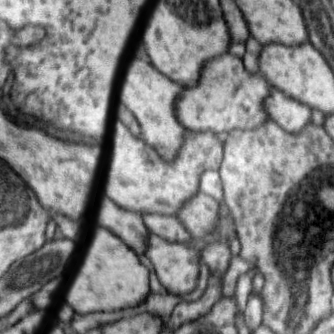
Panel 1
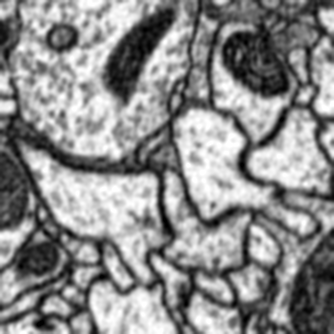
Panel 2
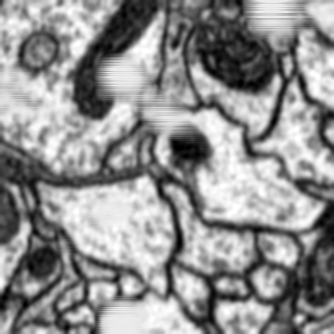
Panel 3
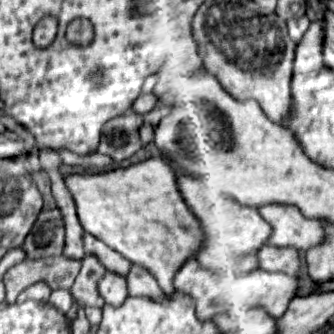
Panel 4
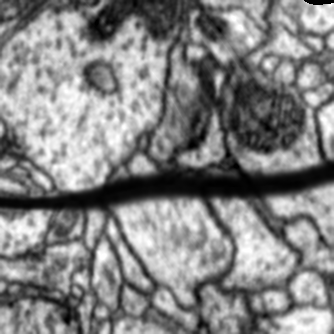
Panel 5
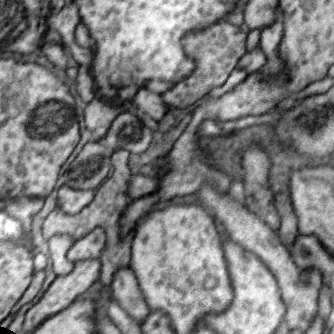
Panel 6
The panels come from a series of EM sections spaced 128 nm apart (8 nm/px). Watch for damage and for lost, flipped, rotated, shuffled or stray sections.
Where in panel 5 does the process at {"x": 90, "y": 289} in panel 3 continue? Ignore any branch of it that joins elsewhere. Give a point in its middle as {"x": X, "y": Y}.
{"x": 134, "y": 304}

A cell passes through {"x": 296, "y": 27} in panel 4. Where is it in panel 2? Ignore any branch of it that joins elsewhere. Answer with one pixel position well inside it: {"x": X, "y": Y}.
{"x": 304, "y": 97}

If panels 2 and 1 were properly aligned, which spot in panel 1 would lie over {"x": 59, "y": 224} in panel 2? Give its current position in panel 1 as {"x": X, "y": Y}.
{"x": 69, "y": 218}

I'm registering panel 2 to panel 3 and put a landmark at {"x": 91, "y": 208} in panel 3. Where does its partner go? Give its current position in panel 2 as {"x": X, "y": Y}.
{"x": 101, "y": 202}

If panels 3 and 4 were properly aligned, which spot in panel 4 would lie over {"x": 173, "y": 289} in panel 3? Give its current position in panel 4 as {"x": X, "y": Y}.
{"x": 170, "y": 271}

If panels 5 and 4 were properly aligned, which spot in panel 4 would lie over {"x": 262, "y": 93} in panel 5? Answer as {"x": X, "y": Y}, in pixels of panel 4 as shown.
{"x": 247, "y": 26}

